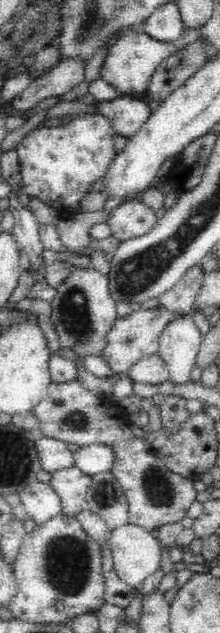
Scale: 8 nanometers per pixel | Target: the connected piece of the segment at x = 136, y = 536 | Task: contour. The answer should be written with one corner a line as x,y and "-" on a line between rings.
125,524
110,532
110,549
112,549
113,564
119,580
130,587
138,588
143,581
155,575
161,569
161,544
151,531
133,524

